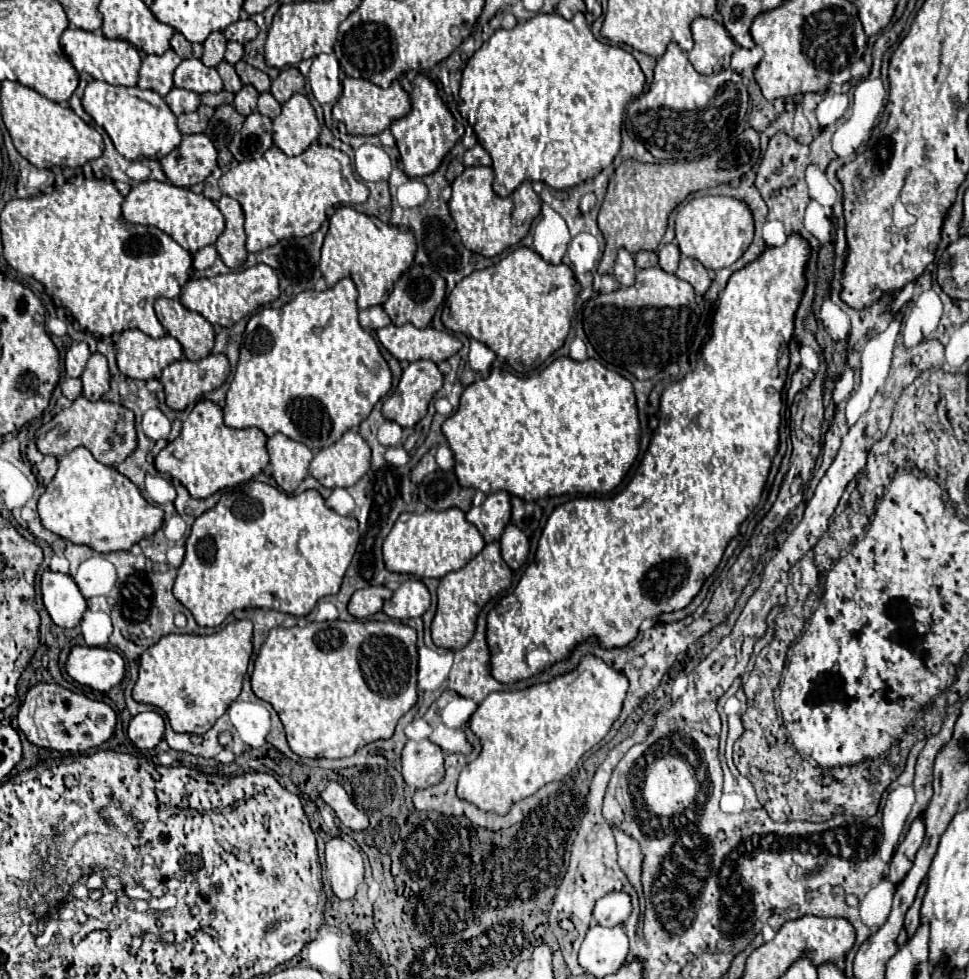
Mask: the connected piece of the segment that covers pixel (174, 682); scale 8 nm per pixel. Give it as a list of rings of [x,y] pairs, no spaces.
[[[249,620],[227,624],[211,636],[167,634],[143,652],[133,698],[161,708],[173,730],[205,734],[241,692],[243,676],[253,652],[251,640],[253,624]]]

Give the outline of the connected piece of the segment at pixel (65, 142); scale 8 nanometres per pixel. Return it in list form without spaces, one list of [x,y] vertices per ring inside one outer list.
[[[1,82],[1,116],[17,152],[37,168],[77,168],[103,154],[101,134],[83,122],[69,106],[51,102],[19,82]]]

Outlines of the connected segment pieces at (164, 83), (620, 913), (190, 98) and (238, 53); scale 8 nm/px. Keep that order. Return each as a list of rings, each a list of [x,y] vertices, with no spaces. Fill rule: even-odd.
[[[167,50],[161,56],[147,54],[139,70],[137,86],[155,90],[157,94],[165,96],[173,88],[173,72],[175,72],[175,66],[179,66],[179,62],[181,58],[173,50]]]
[[[609,892],[593,908],[593,920],[601,926],[623,924],[631,914],[631,898],[625,892]]]
[[[173,88],[167,96],[165,96],[165,102],[169,104],[169,108],[173,110],[175,116],[183,114],[183,112],[193,112],[199,108],[201,100],[199,100],[199,94],[195,92],[189,92],[189,90],[181,90],[181,88]]]
[[[227,42],[227,52],[225,52],[225,60],[229,64],[237,64],[243,58],[243,46],[239,42]]]

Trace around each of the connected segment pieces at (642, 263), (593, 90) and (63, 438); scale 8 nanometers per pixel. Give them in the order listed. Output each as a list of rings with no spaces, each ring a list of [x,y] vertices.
[[[637,252],[635,254],[637,268],[651,268],[657,266],[657,252]]]
[[[579,12],[575,14],[571,20],[565,20],[561,14],[535,14],[531,20],[519,22],[515,28],[511,30],[495,30],[493,36],[483,42],[483,46],[469,58],[465,70],[463,70],[463,78],[461,78],[461,104],[459,104],[459,112],[461,116],[465,116],[469,120],[469,124],[473,126],[479,144],[489,152],[491,160],[493,160],[493,172],[495,172],[495,182],[493,182],[493,190],[499,196],[509,196],[521,182],[525,180],[541,180],[545,184],[549,184],[551,188],[571,188],[577,186],[581,182],[585,182],[587,178],[595,178],[603,168],[607,168],[613,158],[617,156],[619,148],[621,148],[621,124],[623,124],[623,114],[627,104],[637,98],[643,92],[645,86],[645,74],[641,72],[637,60],[623,48],[619,46],[609,46],[609,44],[601,44],[589,30],[585,16]]]
[[[79,396],[69,408],[61,410],[57,416],[53,416],[51,422],[43,424],[37,430],[35,440],[43,454],[67,454],[77,446],[85,446],[101,464],[117,466],[137,448],[135,416],[121,404],[107,400],[91,402],[85,396]]]

